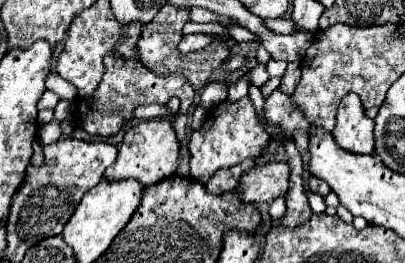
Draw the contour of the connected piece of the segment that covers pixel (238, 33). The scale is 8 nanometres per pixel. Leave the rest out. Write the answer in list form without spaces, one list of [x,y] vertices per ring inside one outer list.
[[[228,24],[228,26],[224,26],[224,28],[230,32],[230,36],[232,36],[236,42],[244,42],[244,40],[256,40],[256,36],[254,36],[254,34],[250,34],[248,30],[244,30],[244,26]]]

